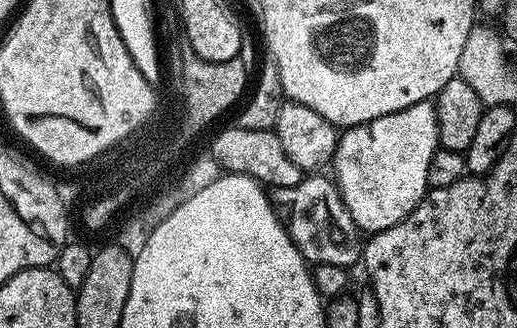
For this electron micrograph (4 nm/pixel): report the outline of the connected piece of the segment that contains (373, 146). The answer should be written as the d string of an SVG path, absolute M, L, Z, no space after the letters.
M429 100L407 106L395 114L383 114L383 118L375 118L366 124L356 124L340 133L331 168L337 171L337 189L341 191L343 202L362 233L387 230L417 209L429 188L427 165L431 163L431 154L435 154L438 147L437 110Z

